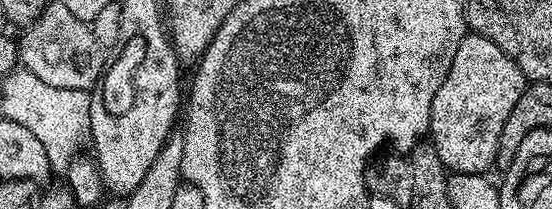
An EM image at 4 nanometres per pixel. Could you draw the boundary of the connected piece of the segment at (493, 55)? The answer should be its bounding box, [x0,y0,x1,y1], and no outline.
[427,33,527,175]

